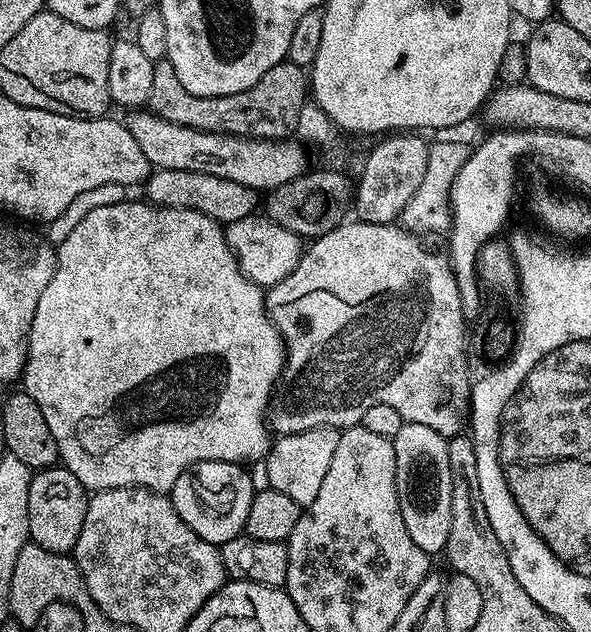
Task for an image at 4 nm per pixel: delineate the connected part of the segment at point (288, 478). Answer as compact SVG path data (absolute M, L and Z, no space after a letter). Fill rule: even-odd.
M308 428L295 434L277 436L270 443L269 454L263 461L268 487L279 490L279 494L287 494L291 502L308 506L315 502L319 489L323 486L323 478L331 466L331 458L335 458L335 449L339 447L341 432L336 428Z

